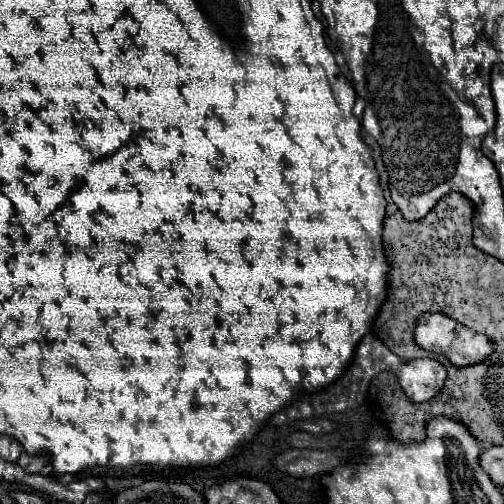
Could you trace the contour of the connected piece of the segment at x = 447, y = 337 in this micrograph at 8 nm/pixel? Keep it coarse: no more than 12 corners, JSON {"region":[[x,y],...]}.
{"region":[[445,314],[421,316],[421,348],[459,368],[483,360],[487,336]]}

